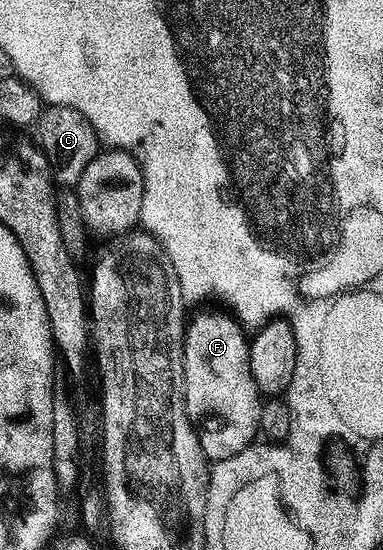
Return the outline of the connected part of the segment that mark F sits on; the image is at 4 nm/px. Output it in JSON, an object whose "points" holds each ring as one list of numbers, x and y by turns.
{"points":[[198,314,191,322,189,319,184,326,182,347,186,410,194,420,199,420,205,414,214,414,204,419,202,426,200,422,198,430,202,450,207,459,214,462,236,456,236,452,255,441,263,404,250,372,250,343,247,335,242,335,243,327,238,319,226,314]]}

